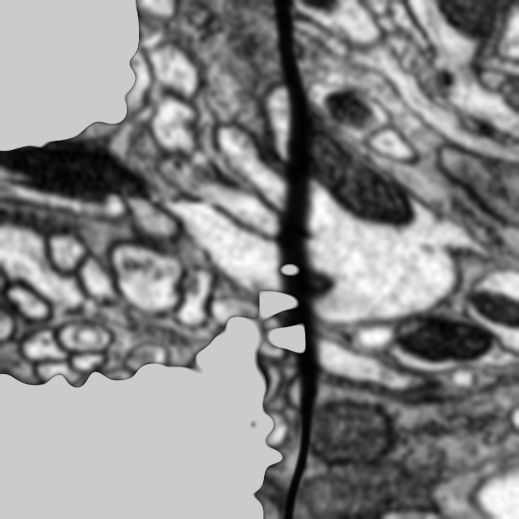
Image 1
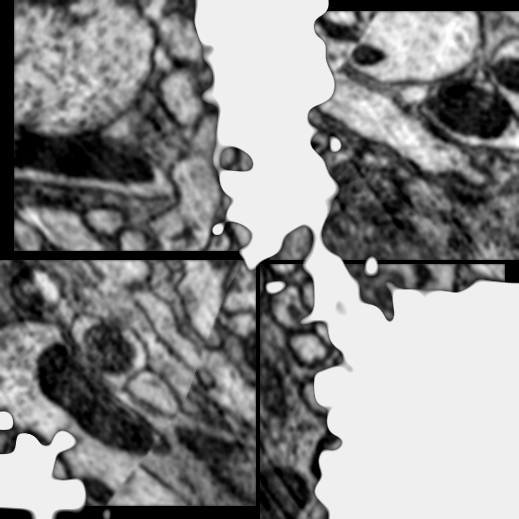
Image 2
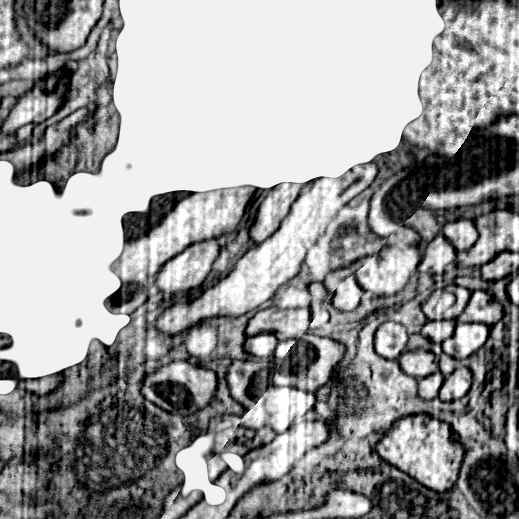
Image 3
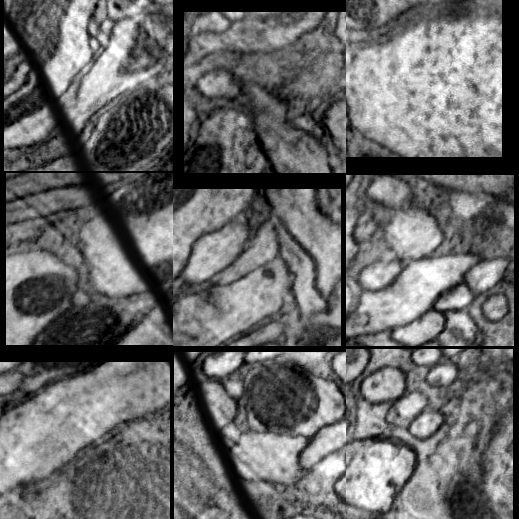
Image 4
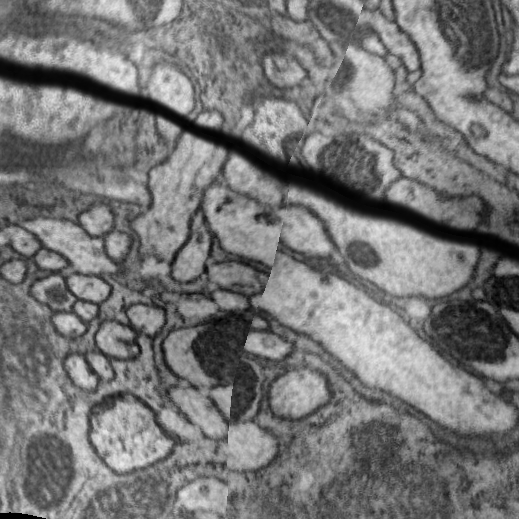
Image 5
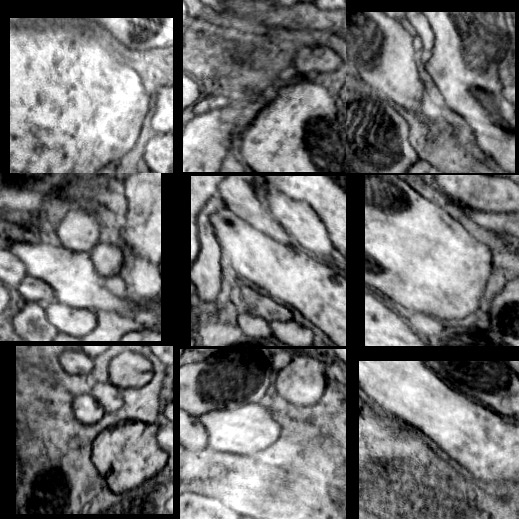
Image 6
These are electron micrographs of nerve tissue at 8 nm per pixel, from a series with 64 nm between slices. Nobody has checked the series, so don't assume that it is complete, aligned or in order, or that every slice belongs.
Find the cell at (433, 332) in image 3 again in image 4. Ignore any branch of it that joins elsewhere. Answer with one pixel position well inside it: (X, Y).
(428, 356)

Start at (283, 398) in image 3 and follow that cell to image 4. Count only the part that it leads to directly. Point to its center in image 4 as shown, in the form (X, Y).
(261, 456)

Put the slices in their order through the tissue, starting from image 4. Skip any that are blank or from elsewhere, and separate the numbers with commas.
4, 6, 5, 2, 1, 3

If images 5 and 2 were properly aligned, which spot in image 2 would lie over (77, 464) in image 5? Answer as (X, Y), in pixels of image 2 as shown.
(306, 490)

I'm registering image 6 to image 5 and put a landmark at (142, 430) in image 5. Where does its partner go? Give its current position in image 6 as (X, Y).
(138, 449)

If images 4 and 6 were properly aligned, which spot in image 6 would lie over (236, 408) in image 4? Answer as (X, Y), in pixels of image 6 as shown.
(273, 385)

